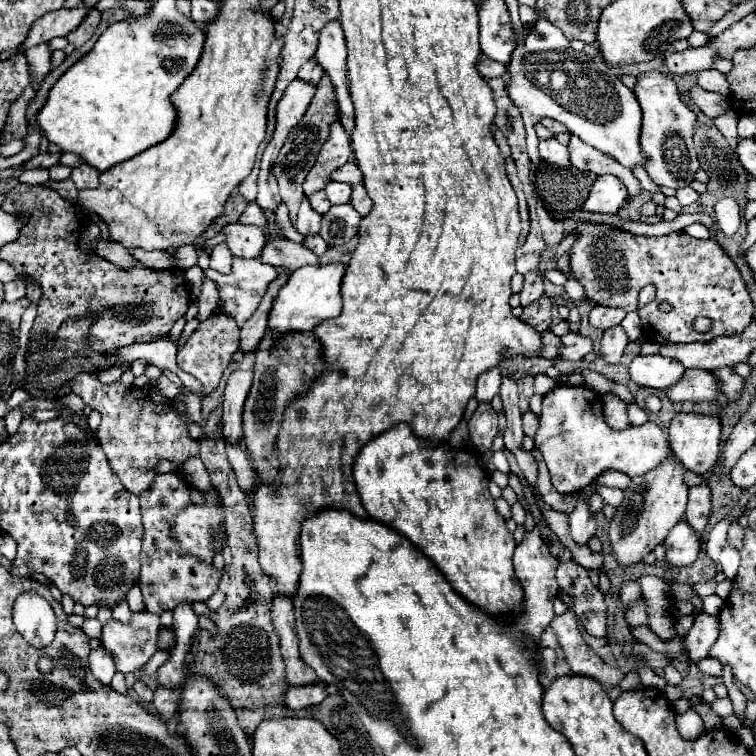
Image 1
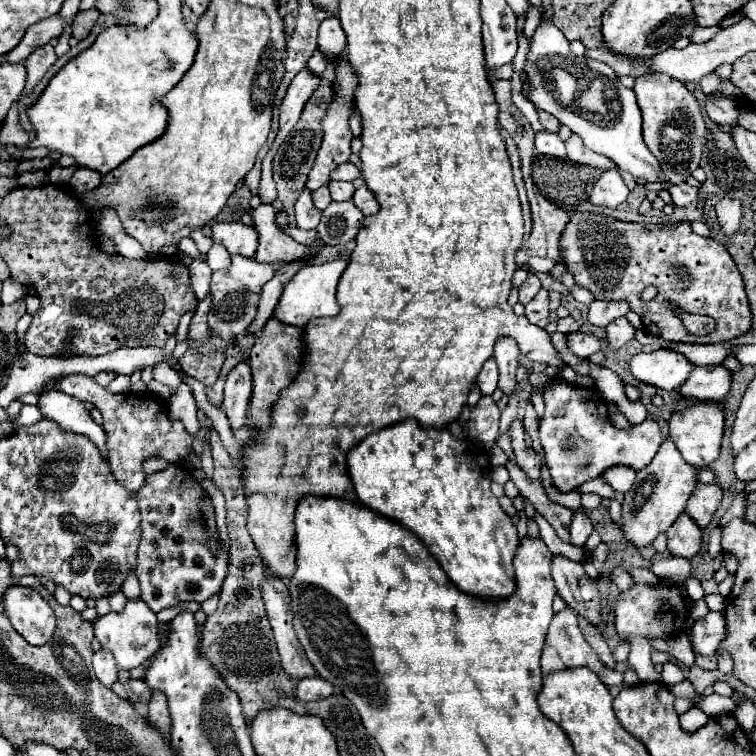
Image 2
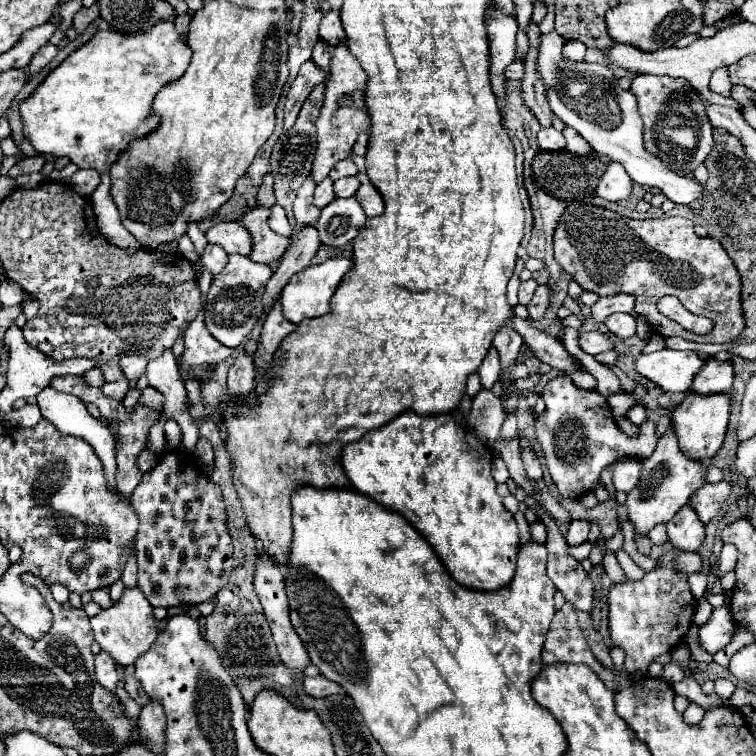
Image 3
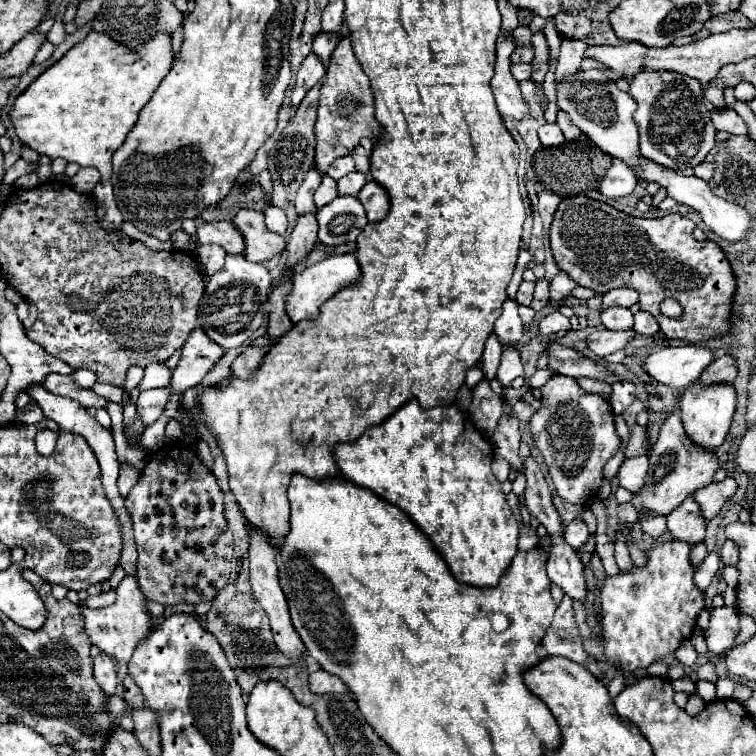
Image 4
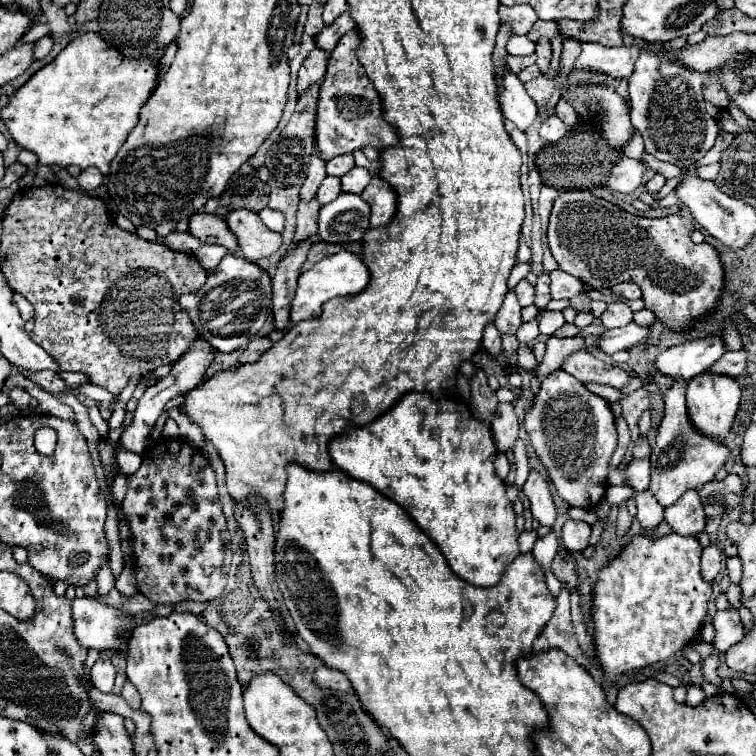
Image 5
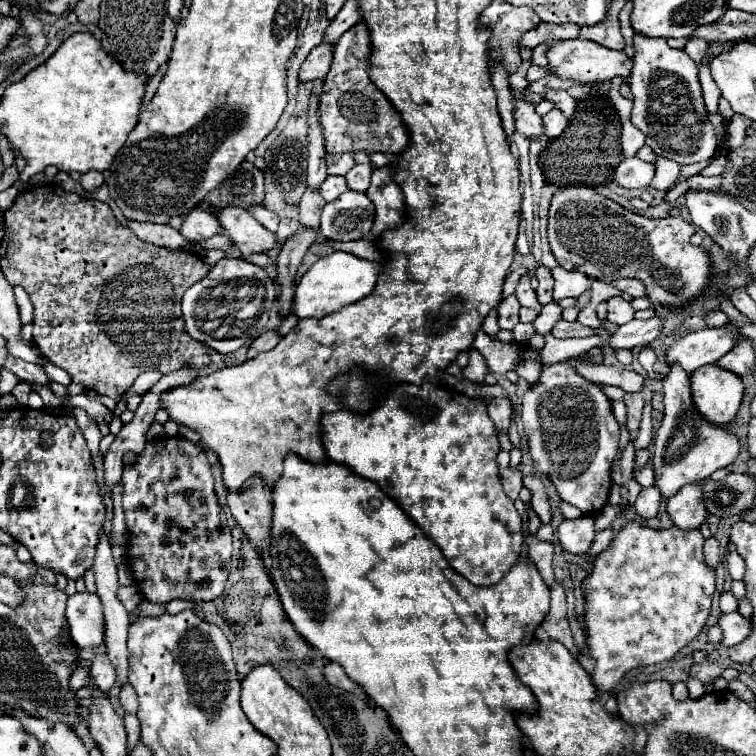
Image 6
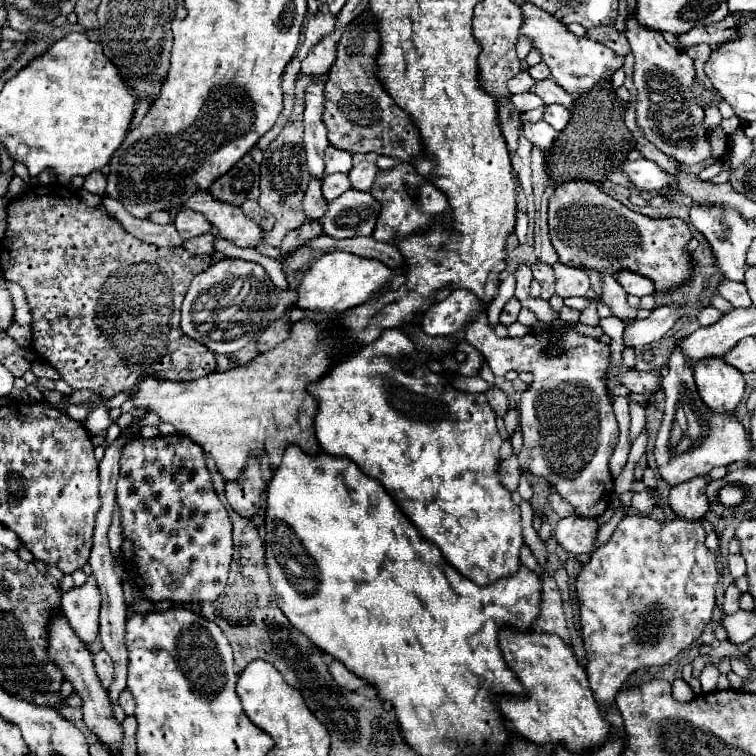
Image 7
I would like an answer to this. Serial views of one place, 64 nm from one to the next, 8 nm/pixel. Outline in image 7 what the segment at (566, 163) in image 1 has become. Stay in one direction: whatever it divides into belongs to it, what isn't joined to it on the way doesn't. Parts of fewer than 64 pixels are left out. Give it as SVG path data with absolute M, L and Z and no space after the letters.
M552 104L552 106L548 106L546 112L544 112L544 120L546 120L556 132L562 132L562 130L566 128L568 120L570 120L570 112L568 112L564 106L560 106L560 104Z

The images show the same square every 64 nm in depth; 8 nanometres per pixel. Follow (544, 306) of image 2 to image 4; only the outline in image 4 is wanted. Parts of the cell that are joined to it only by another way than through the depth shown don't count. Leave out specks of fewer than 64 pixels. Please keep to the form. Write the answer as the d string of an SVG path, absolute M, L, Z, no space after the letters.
M538 280L538 282L536 282L534 300L532 300L530 308L536 310L536 312L540 312L540 310L548 304L548 300L550 300L550 296L548 296L548 282L546 282L546 280Z

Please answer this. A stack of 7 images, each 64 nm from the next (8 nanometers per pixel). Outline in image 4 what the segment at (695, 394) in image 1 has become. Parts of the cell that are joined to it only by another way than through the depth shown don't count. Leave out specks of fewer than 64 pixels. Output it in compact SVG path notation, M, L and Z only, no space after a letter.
M722 356L718 360L712 360L712 364L708 364L708 368L704 370L704 376L700 376L700 382L704 382L706 386L712 384L732 384L736 378L736 360L732 356Z

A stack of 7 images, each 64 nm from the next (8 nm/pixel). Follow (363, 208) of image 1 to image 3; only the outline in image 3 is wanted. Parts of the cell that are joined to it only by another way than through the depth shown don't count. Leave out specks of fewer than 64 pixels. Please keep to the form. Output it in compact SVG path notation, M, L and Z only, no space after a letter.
M364 182L358 192L356 192L356 200L360 202L360 206L364 208L366 216L368 218L374 218L374 216L380 216L384 212L384 202L382 202L382 196L378 194L378 190L370 184L370 182Z

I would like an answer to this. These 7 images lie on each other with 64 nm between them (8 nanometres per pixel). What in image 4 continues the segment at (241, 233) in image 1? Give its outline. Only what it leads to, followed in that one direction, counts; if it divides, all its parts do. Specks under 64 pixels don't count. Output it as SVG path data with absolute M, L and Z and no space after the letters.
M212 222L198 226L198 238L200 244L220 244L230 254L242 254L244 252L244 238L240 236L240 230L234 228L232 222Z

